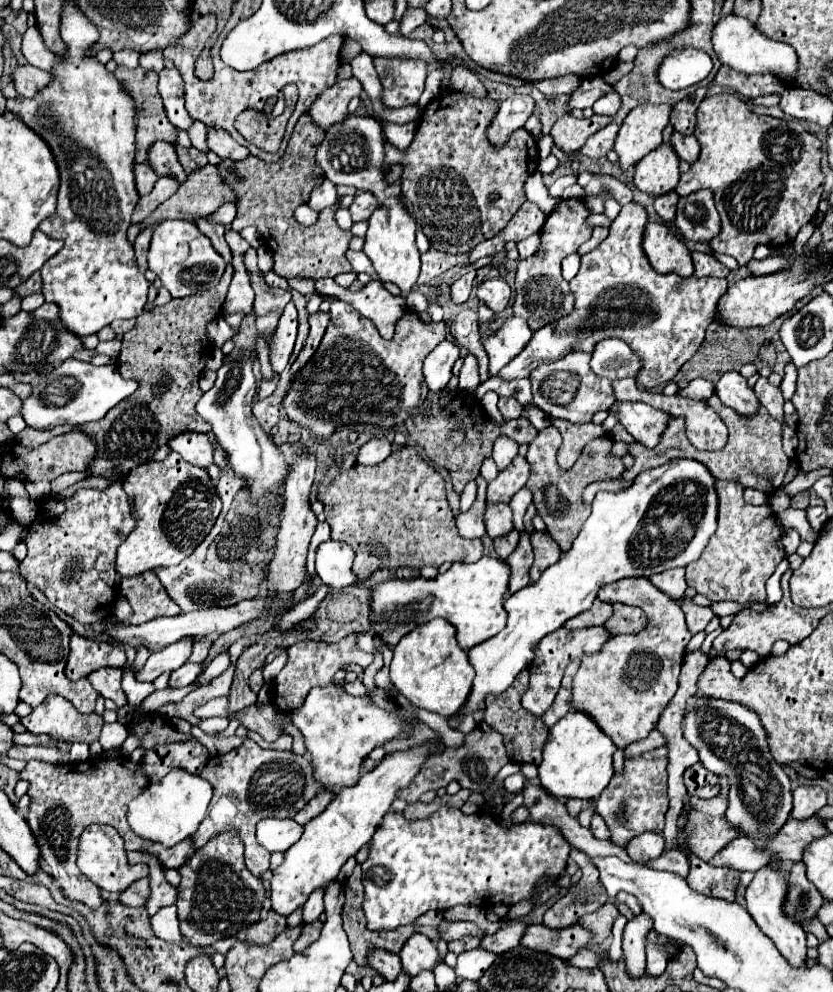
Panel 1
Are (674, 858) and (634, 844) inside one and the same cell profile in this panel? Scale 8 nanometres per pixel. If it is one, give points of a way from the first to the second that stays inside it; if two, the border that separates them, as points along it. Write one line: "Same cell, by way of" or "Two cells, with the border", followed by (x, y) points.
Two cells, with the border (640, 862), (648, 862), (651, 859), (659, 858), (659, 855), (662, 855), (662, 852), (664, 850)

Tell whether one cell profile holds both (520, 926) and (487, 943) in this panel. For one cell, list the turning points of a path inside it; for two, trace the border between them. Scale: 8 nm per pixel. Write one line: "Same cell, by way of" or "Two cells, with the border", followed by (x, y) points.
Same cell, by way of (503, 939)

